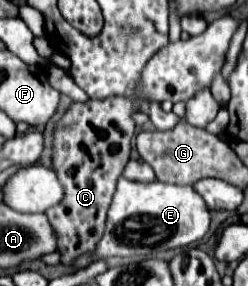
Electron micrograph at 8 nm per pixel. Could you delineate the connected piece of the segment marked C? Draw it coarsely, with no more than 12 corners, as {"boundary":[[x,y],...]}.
{"boundary":[[73,103],[57,123],[63,265],[95,251],[135,107]]}

